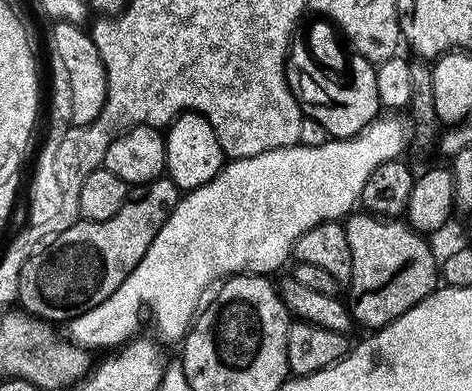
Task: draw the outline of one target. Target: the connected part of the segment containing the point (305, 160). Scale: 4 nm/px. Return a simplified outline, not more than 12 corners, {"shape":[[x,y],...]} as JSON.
{"shape":[[409,121],[223,163],[65,325],[114,350],[185,340],[209,284],[274,274],[341,221]]}

